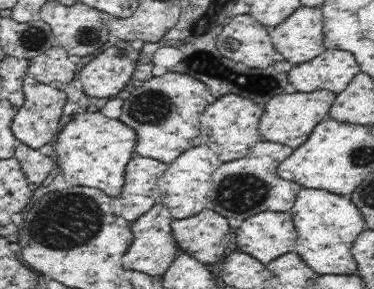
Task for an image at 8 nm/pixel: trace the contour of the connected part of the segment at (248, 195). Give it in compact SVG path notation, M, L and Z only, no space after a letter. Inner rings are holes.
M264 140L258 142L244 159L220 165L213 173L211 208L228 219L240 219L240 221L260 212L288 211L303 188L298 183L282 179L278 175L278 163L282 163L290 153L292 153L290 147Z

